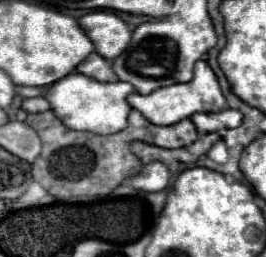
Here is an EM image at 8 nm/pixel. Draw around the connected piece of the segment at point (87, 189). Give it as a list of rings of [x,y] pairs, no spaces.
[[[51,110],[41,114],[27,114],[25,124],[41,134],[41,144],[43,144],[41,156],[35,160],[35,180],[41,182],[41,186],[55,198],[65,198],[73,194],[85,194],[85,196],[111,194],[121,182],[137,174],[143,166],[129,148],[133,140],[143,140],[147,144],[155,144],[161,148],[185,148],[199,138],[189,118],[171,126],[155,126],[149,120],[145,120],[137,110],[131,110],[129,124],[125,130],[109,136],[69,130],[61,124],[61,120],[53,116]]]

